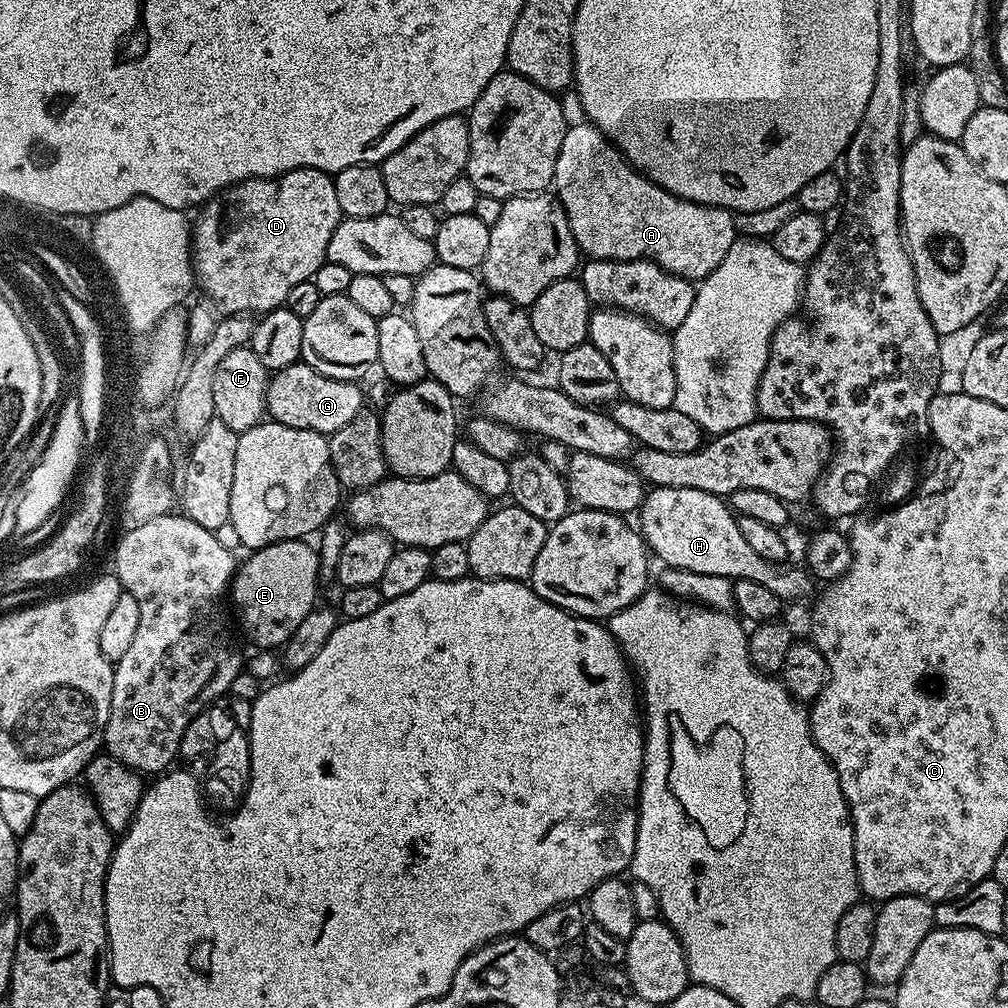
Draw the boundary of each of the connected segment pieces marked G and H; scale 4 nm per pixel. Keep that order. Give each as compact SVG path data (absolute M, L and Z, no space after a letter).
M297 362L271 373L266 390L266 412L275 423L282 426L314 430L329 437L333 432L342 430L342 426L354 422L354 418L365 411L366 392L360 387L359 383L350 380L326 378L309 364Z
M652 488L645 495L638 509L638 531L648 545L651 555L661 560L661 565L670 568L690 570L694 574L714 574L724 576L733 582L737 580L753 580L758 586L766 586L770 594L774 594L781 602L800 600L803 596L811 597L813 577L807 567L795 568L792 562L784 563L760 557L742 538L742 530L738 530L738 519L731 507L721 497L706 494L706 490L682 490L681 488Z

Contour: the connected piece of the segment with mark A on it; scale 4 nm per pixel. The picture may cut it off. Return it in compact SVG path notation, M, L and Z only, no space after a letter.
M581 122L581 124L573 123L564 132L562 138L562 150L558 150L558 162L556 163L556 179L554 181L554 195L560 201L560 205L564 207L564 213L568 219L570 230L574 234L574 242L577 248L585 257L594 260L652 260L658 266L662 266L670 274L678 274L682 278L699 282L705 280L713 270L718 266L718 262L722 262L722 258L726 258L726 254L730 250L730 246L735 244L738 235L732 221L733 213L726 208L715 208L714 206L706 206L705 204L695 204L689 200L678 198L674 194L670 194L662 186L658 186L653 180L648 179L628 163L613 145L612 141L597 130L593 124Z

